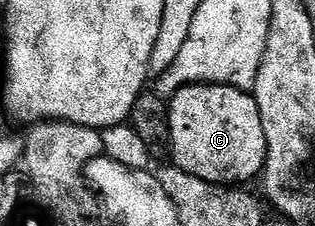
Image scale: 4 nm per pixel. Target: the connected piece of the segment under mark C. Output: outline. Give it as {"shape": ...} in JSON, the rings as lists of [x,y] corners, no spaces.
{"shape":[[[195,84],[192,86],[181,86],[173,94],[168,102],[170,108],[170,148],[169,153],[174,154],[172,158],[173,165],[178,166],[184,172],[191,173],[192,176],[199,177],[200,180],[211,182],[218,186],[233,187],[235,184],[248,184],[259,177],[262,173],[262,165],[266,163],[266,141],[264,140],[264,128],[260,124],[260,112],[254,99],[253,93],[239,90],[236,86],[216,86],[213,84]]]}

